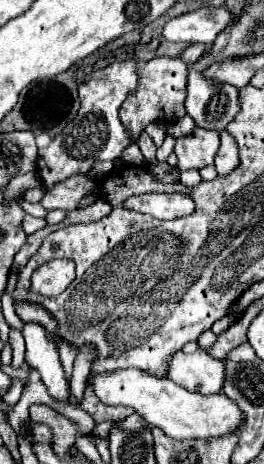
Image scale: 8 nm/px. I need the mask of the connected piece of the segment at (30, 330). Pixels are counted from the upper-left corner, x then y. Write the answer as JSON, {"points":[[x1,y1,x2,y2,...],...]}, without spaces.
{"points":[[26,322,22,336,26,340,24,364,40,374,42,384,54,400,70,404,68,378,58,356,58,336,46,332,44,326,36,322]]}

